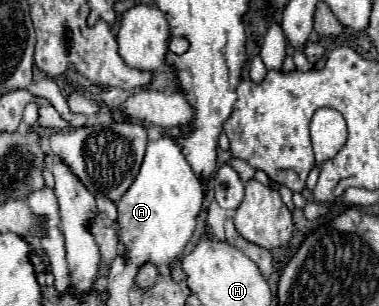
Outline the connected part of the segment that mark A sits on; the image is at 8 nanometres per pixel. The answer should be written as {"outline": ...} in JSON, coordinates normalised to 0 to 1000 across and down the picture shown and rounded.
{"outline":[[[425,444],[425,458],[393,464],[356,595],[309,667],[309,739],[314,784],[330,804],[330,850],[361,876],[393,856],[409,869],[456,863],[488,817],[530,680],[536,608],[509,569],[504,542],[488,529],[488,510],[462,458]]]}

